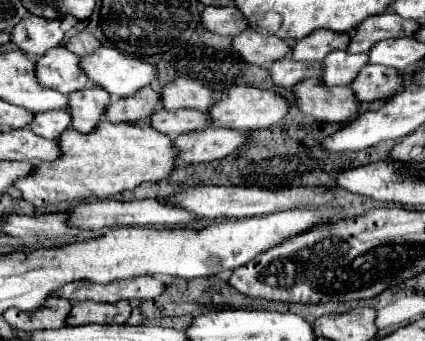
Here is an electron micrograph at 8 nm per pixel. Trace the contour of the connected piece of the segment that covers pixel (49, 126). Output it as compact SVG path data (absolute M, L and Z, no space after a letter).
M44 111L32 121L32 131L46 139L60 139L60 135L72 127L72 115L68 111Z

